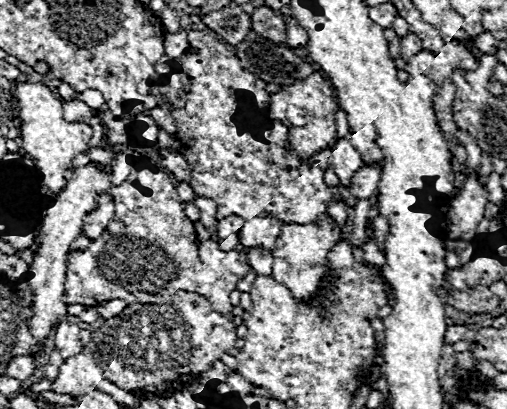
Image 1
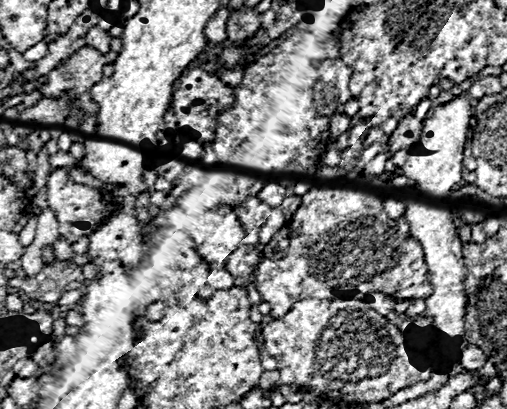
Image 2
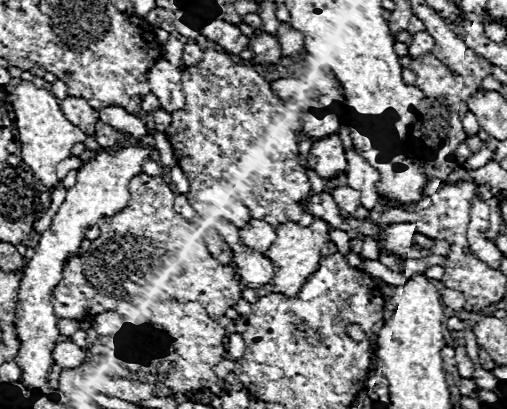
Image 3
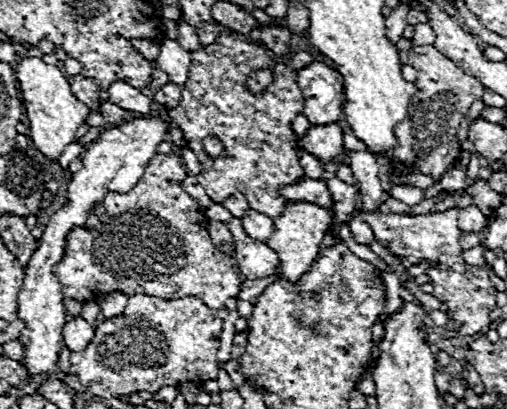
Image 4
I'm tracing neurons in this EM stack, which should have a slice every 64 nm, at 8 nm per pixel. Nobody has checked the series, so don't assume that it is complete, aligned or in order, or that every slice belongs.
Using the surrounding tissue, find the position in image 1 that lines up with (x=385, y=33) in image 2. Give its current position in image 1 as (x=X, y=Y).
(x=117, y=29)

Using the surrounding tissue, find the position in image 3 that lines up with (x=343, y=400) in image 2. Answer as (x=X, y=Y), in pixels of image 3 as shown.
(x=152, y=403)

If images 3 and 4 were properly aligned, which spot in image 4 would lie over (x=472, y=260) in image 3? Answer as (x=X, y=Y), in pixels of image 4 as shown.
(x=463, y=280)

